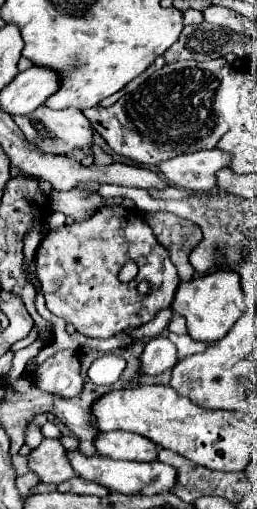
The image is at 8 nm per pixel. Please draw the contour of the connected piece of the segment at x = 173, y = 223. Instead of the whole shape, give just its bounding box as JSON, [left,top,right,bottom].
[143,213,201,281]

